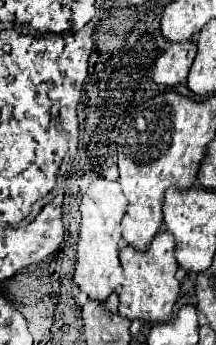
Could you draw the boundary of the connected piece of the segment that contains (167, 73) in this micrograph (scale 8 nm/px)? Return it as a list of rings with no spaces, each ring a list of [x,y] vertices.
[[[194,41],[172,43],[168,51],[154,65],[154,83],[164,87],[174,87],[186,81],[194,55],[196,55]]]

